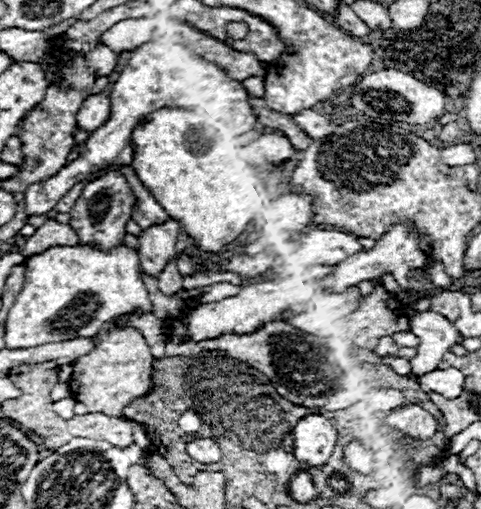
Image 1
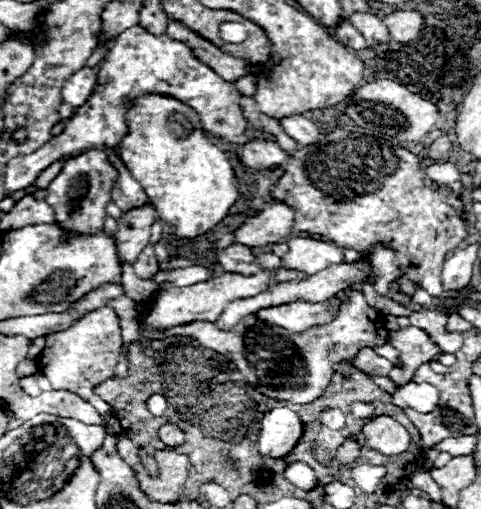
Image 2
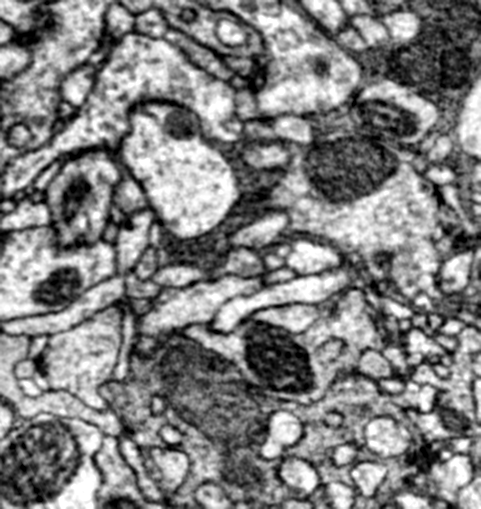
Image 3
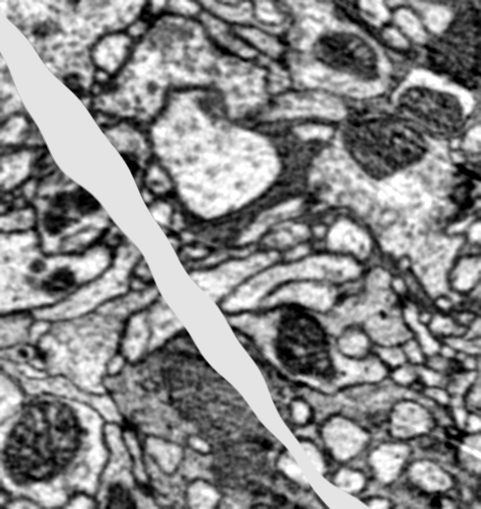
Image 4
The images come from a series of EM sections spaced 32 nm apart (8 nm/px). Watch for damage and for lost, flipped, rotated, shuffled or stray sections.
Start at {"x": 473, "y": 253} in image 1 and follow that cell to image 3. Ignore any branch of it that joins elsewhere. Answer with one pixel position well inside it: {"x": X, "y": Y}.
{"x": 454, "y": 275}

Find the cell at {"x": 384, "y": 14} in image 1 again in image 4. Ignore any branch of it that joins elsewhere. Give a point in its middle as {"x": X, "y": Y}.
{"x": 409, "y": 22}

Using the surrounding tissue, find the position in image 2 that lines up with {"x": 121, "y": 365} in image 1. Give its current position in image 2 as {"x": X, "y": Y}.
{"x": 91, "y": 343}

